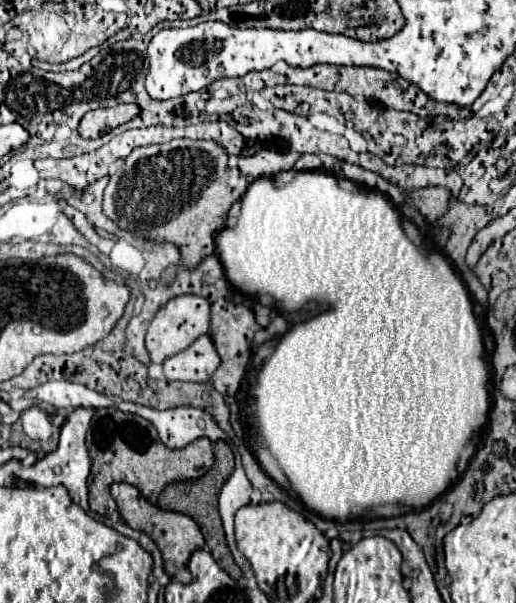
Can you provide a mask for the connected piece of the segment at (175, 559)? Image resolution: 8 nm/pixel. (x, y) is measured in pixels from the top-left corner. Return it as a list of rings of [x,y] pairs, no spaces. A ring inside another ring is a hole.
[[[113,484],[111,486],[111,496],[113,500],[117,502],[117,508],[121,512],[121,518],[133,528],[133,530],[139,530],[139,532],[145,532],[149,534],[149,538],[159,546],[161,554],[163,554],[163,562],[165,562],[165,572],[181,582],[181,584],[189,584],[191,582],[191,572],[187,568],[189,564],[189,558],[195,550],[203,548],[205,540],[203,540],[203,534],[199,530],[199,526],[185,514],[181,512],[167,512],[167,510],[161,510],[153,504],[149,504],[135,486],[131,484]]]

